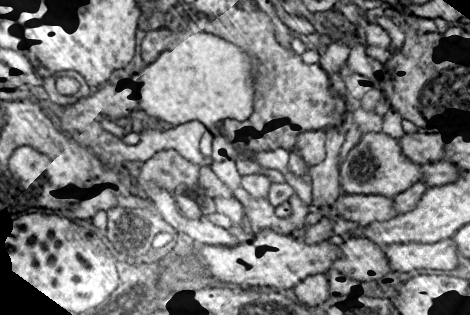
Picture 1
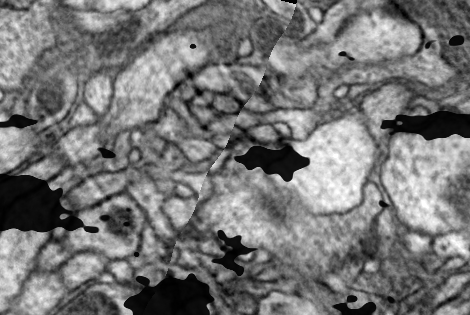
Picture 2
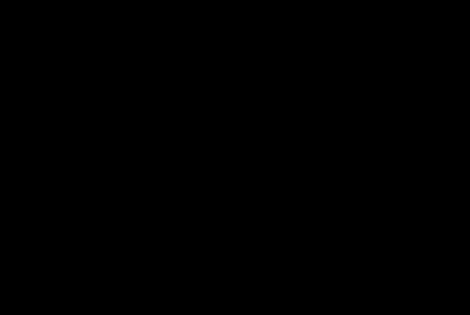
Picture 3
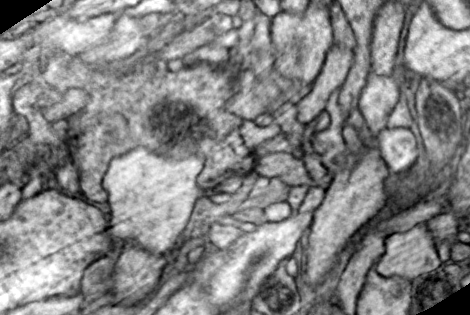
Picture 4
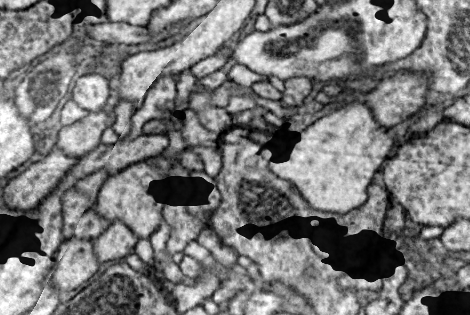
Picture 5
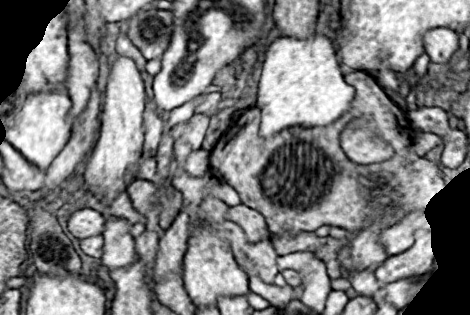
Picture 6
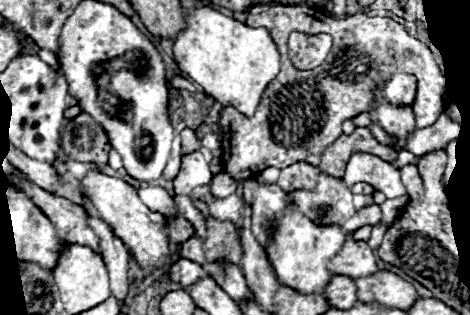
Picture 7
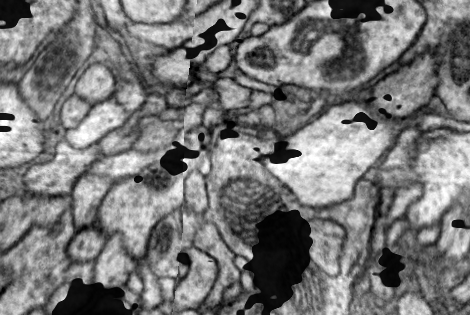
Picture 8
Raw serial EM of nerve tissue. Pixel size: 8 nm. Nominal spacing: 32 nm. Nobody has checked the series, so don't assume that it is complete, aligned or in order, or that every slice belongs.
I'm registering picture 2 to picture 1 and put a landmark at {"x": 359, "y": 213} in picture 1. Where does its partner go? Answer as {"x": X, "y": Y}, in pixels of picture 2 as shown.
{"x": 98, "y": 184}

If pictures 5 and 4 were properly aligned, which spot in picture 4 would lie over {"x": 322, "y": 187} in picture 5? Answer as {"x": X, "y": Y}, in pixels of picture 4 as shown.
{"x": 144, "y": 174}

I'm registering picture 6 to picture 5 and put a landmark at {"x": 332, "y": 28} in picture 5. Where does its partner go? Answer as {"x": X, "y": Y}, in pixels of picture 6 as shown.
{"x": 200, "y": 15}

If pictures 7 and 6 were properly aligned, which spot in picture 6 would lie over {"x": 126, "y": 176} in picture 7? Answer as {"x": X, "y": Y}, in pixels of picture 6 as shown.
{"x": 149, "y": 83}

